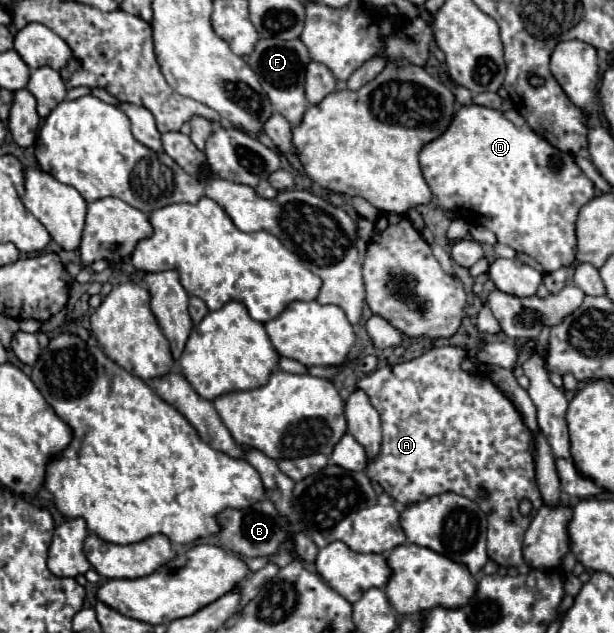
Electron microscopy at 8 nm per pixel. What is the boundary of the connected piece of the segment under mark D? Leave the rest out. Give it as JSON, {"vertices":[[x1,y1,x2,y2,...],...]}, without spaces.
{"vertices":[[480,105,460,107,444,135,430,141,420,153,420,167,438,205,456,213,470,225,490,229,498,243,522,251,536,259,544,273,576,263,576,215,580,207,594,199,594,183,576,165,572,153,552,147,526,123,514,123,506,113]]}

